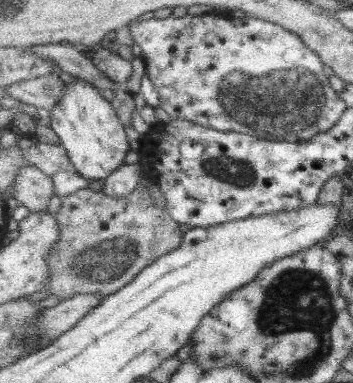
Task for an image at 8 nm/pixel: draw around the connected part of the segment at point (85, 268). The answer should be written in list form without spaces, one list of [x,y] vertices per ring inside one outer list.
[[[144,175],[138,187],[129,196],[121,198],[107,196],[102,190],[94,192],[85,188],[62,199],[61,208],[55,214],[60,226],[59,243],[49,253],[49,283],[43,292],[64,299],[82,294],[105,298],[127,287],[150,264],[180,248],[184,237],[180,222],[164,207],[155,204],[155,198],[147,192],[145,179]]]

